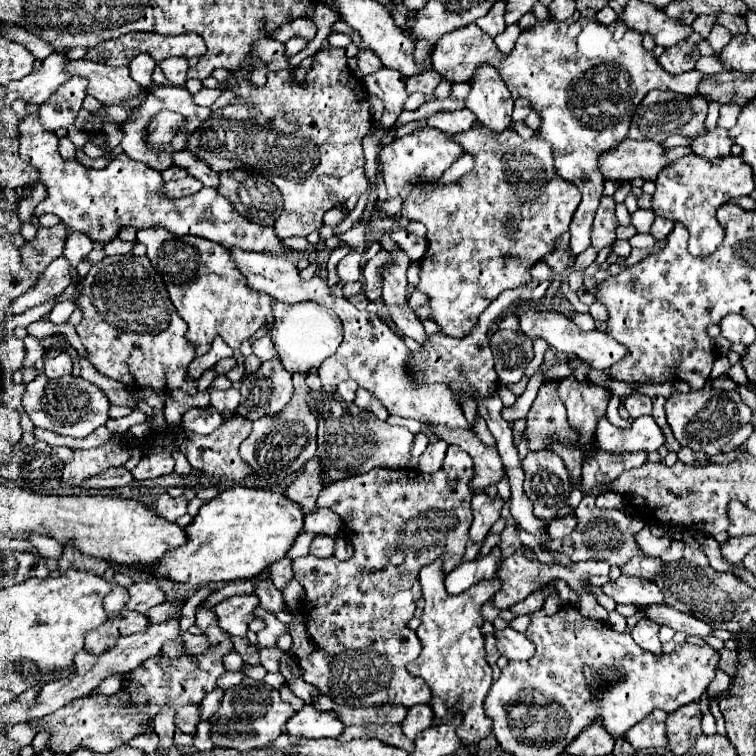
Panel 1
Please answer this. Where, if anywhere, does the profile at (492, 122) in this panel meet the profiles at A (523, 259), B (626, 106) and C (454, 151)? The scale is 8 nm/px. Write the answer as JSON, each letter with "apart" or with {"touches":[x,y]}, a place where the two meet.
{"A":{"touches":[495,131]},"B":{"touches":[496,70]},"C":"apart"}

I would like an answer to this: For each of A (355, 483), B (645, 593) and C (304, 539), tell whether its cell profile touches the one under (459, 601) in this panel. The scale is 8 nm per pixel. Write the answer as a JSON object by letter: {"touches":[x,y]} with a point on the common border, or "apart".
{"A":{"touches":[416,675]},"B":"apart","C":"apart"}

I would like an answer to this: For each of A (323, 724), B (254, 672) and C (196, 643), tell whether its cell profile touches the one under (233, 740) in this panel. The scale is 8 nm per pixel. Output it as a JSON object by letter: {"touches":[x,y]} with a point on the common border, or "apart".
{"A":{"touches":[288,719]},"B":{"touches":[254,679]},"C":"apart"}

